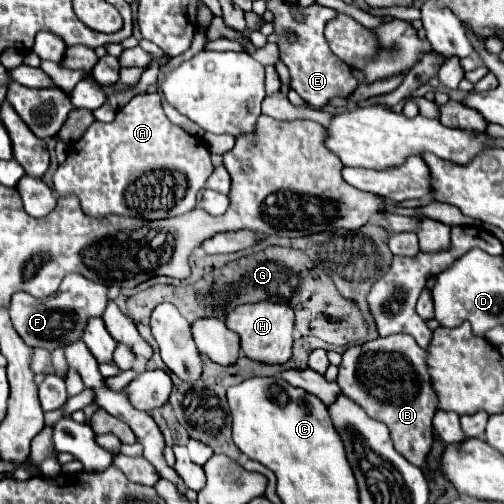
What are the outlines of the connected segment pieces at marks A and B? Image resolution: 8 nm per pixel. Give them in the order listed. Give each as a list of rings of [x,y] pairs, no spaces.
[[[151,92],[139,94],[127,106],[119,108],[113,122],[93,122],[83,138],[69,146],[67,160],[53,174],[53,184],[57,194],[61,196],[75,194],[81,200],[83,212],[89,216],[101,218],[107,214],[121,214],[143,220],[159,220],[181,216],[193,210],[197,204],[197,194],[205,188],[211,172],[213,164],[207,146],[199,138],[171,124],[163,112],[161,96],[157,92]]]
[[[391,334],[351,346],[343,352],[337,384],[341,386],[341,392],[361,406],[373,420],[387,424],[397,452],[421,468],[427,480],[433,480],[433,474],[427,472],[427,456],[433,448],[431,420],[437,412],[437,404],[425,364],[425,350],[419,348],[409,334]]]

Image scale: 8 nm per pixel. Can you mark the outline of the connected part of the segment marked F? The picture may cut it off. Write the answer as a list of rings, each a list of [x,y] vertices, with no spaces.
[[[69,274],[61,282],[59,290],[49,298],[39,300],[25,292],[15,294],[9,306],[9,314],[17,334],[23,338],[27,346],[41,346],[53,352],[55,348],[63,348],[65,344],[81,338],[81,332],[85,330],[85,320],[89,316],[101,316],[107,302],[107,286],[91,282],[81,274]]]

